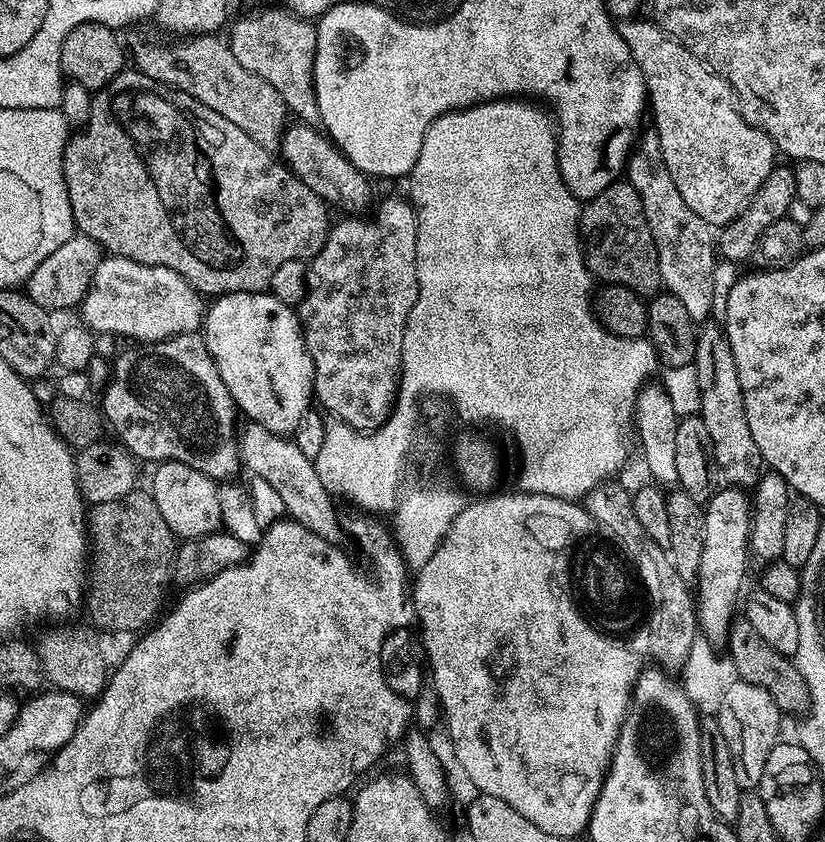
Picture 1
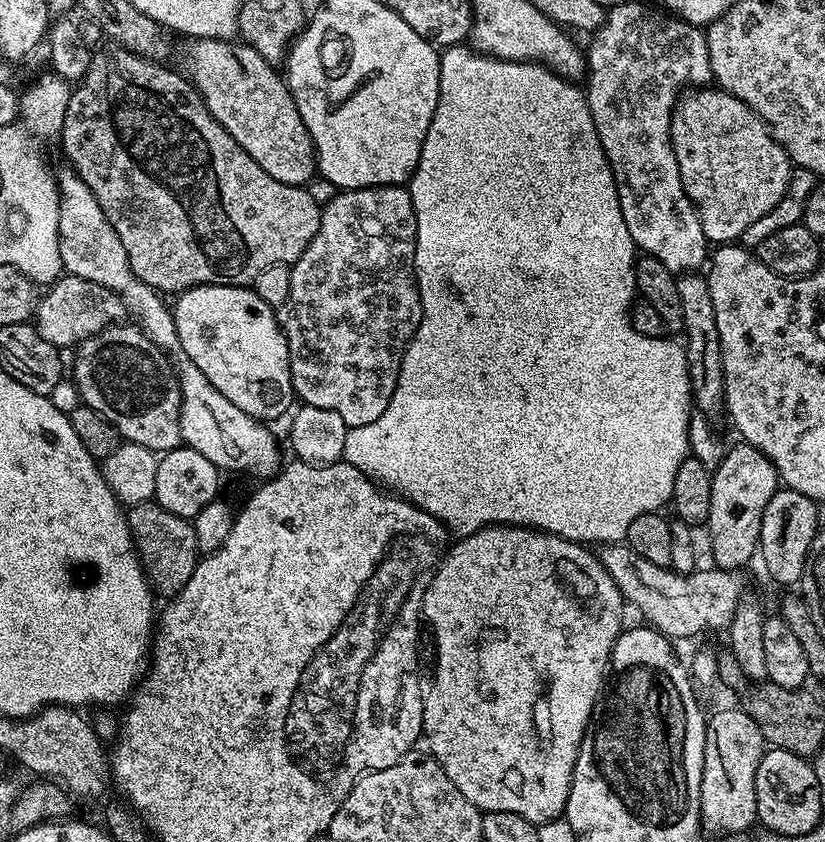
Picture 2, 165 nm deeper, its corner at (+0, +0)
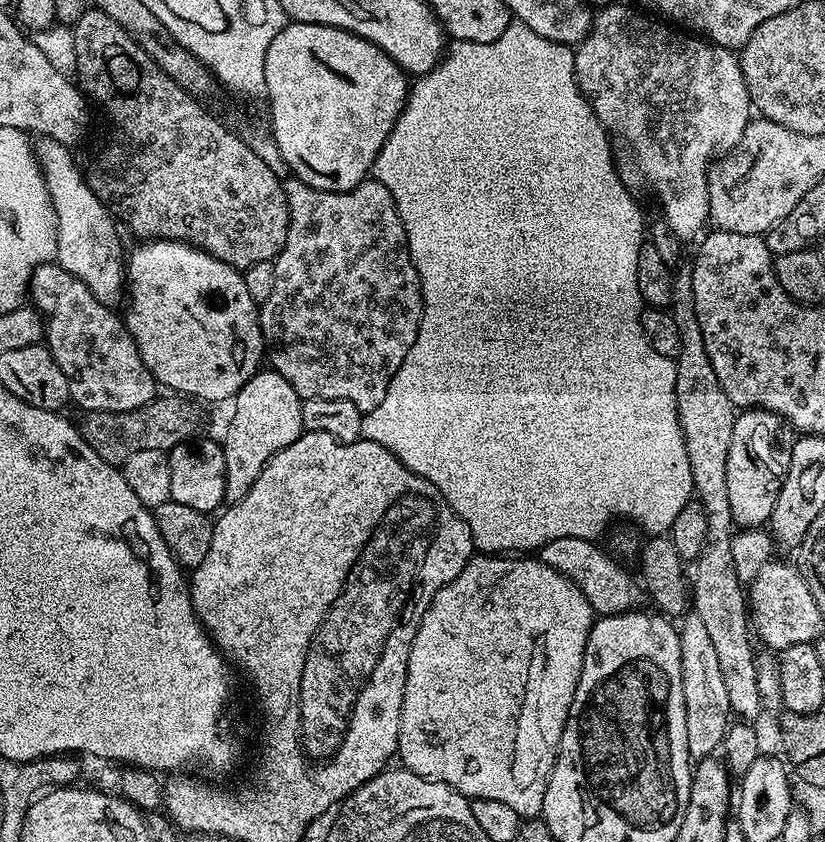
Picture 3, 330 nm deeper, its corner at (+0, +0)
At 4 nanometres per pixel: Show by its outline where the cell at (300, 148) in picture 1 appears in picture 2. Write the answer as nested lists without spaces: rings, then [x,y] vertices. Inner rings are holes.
[[[188,38],[180,48],[180,64],[183,75],[189,80],[204,99],[210,114],[270,174],[270,178],[278,178],[278,182],[307,185],[308,179],[317,175],[316,148],[312,145],[310,134],[302,122],[302,114],[298,114],[298,106],[294,106],[294,98],[290,94],[285,77],[276,73],[277,69],[258,50],[243,42],[227,40],[197,40]]]

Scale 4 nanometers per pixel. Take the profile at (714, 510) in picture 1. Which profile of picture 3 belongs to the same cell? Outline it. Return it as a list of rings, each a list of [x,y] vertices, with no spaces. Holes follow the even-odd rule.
[[[746,408],[737,415],[734,434],[730,434],[730,454],[726,454],[726,487],[730,497],[730,514],[737,529],[764,528],[774,514],[774,502],[782,490],[782,482],[788,477],[792,457],[794,429],[778,414],[765,408]]]

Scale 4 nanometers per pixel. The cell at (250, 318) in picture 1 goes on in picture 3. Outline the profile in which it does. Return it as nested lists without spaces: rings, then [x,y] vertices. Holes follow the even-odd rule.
[[[149,240],[147,242],[141,243],[139,245],[141,248],[131,249],[130,255],[126,260],[126,288],[130,293],[130,300],[132,296],[132,305],[128,308],[128,316],[126,315],[126,327],[128,332],[135,338],[136,345],[138,346],[138,350],[142,354],[142,362],[146,362],[146,366],[152,372],[152,376],[156,379],[157,385],[166,387],[165,389],[171,390],[176,394],[183,394],[188,398],[195,398],[197,396],[200,400],[228,400],[231,401],[233,397],[235,397],[237,392],[241,392],[244,388],[244,384],[247,380],[249,380],[254,373],[261,367],[260,359],[265,359],[266,356],[266,338],[262,334],[262,330],[260,329],[260,313],[258,311],[258,306],[254,302],[254,298],[250,298],[250,290],[246,290],[246,282],[244,281],[243,275],[237,269],[230,267],[226,262],[222,262],[218,258],[214,258],[210,254],[206,254],[205,252],[200,251],[198,248],[193,248],[191,244],[183,244],[182,242],[178,242],[177,240]]]

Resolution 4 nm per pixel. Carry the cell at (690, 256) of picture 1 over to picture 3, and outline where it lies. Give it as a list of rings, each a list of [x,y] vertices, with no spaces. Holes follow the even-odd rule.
[[[612,4],[609,8],[604,8],[601,12],[597,11],[595,13],[592,29],[588,31],[588,37],[580,41],[574,55],[576,58],[576,81],[580,89],[584,91],[584,96],[588,99],[588,105],[590,105],[594,110],[594,114],[600,120],[600,125],[610,137],[610,143],[614,149],[616,172],[622,178],[622,182],[629,190],[649,188],[656,195],[657,202],[660,203],[659,215],[668,223],[677,240],[687,242],[687,240],[694,239],[693,241],[695,241],[705,231],[704,223],[707,225],[710,220],[708,215],[709,167],[714,158],[729,152],[740,141],[749,120],[753,119],[754,116],[752,99],[748,97],[746,82],[740,69],[737,53],[733,49],[723,48],[711,43],[699,35],[689,34],[687,31],[681,30],[663,19],[653,18],[651,15],[641,11],[639,7],[627,8],[624,4]]]

